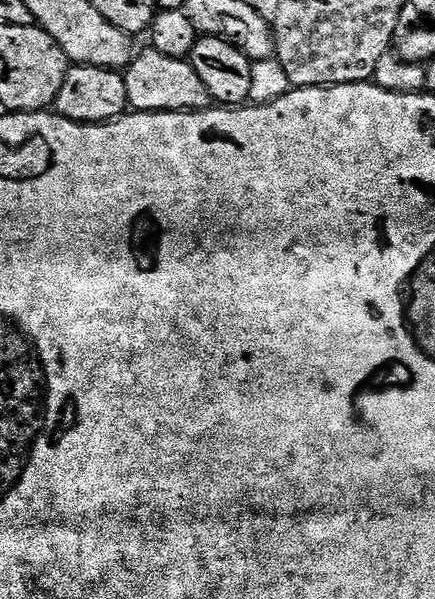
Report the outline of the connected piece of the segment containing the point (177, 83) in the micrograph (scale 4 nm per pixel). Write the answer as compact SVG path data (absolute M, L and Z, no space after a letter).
M151 48L145 50L145 54L137 53L123 71L126 96L133 111L157 114L167 110L206 110L213 105L206 84L194 72L191 61L162 56L162 52Z

